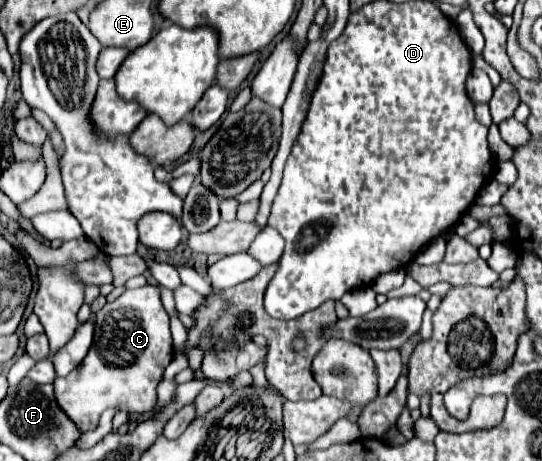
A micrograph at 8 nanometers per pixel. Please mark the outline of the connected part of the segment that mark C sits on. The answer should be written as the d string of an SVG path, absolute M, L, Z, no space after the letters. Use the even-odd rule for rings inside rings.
M145 285L141 289L127 289L95 313L95 339L85 361L67 377L55 379L57 405L81 433L95 429L101 413L115 405L129 413L151 411L157 397L155 389L171 359L169 315L161 303L159 287Z

